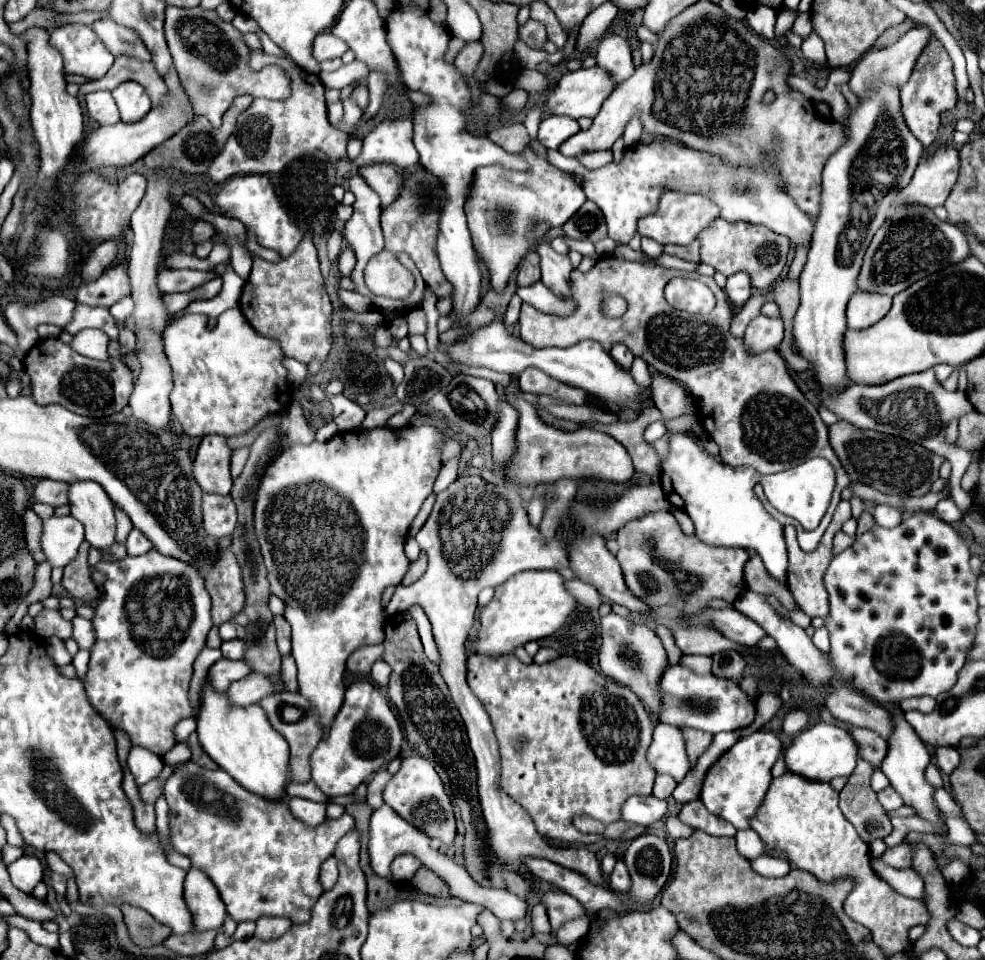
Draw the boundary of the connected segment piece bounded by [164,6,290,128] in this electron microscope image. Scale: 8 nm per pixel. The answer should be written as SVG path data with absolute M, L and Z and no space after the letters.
M166 6L164 34L182 86L194 102L196 116L206 116L214 128L222 124L222 116L236 96L252 94L256 98L284 100L290 94L290 82L284 70L276 70L274 66L260 72L250 70L250 48L246 46L242 32L236 30L232 22L220 20L216 10L204 10L200 6Z

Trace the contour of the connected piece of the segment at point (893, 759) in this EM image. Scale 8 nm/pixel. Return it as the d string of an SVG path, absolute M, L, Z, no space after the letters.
M892 714L894 720L894 734L888 740L888 754L882 762L882 772L888 776L890 786L902 796L906 806L912 806L916 810L916 814L924 820L928 820L932 826L936 826L936 830L942 830L946 824L940 818L940 810L934 802L934 786L924 778L924 770L930 764L930 754L924 746L924 742L916 736L916 732L912 730L912 726L908 726L908 722L902 718L902 714Z

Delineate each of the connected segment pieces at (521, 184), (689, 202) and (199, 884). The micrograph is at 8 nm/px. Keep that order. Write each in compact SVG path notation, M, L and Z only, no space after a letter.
M526 148L524 158L530 164L528 172L506 170L500 166L482 166L474 172L474 186L466 202L466 218L472 234L474 250L486 260L490 270L492 290L500 292L518 260L528 252L526 230L532 230L536 222L550 222L552 226L564 226L586 202L584 190L572 182L572 178L548 164Z
M664 192L662 200L660 200L660 206L658 206L658 212L650 214L650 216L644 216L638 222L638 232L642 236L646 236L646 238L656 240L658 244L680 244L680 246L686 246L716 216L718 216L716 206L712 204L712 200L708 200L704 196L684 196L684 194Z
M192 868L184 882L184 900L192 914L194 932L216 930L226 920L226 906L206 874Z

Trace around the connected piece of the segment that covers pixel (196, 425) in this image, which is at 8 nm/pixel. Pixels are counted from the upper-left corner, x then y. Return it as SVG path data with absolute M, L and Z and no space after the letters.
M238 308L222 312L212 330L210 318L204 314L188 314L172 320L164 330L164 352L172 366L174 380L170 392L172 412L180 420L184 432L192 438L206 434L238 436L256 426L264 416L280 412L288 400L290 384L286 382L286 368L280 364L284 354L278 342L256 334Z

